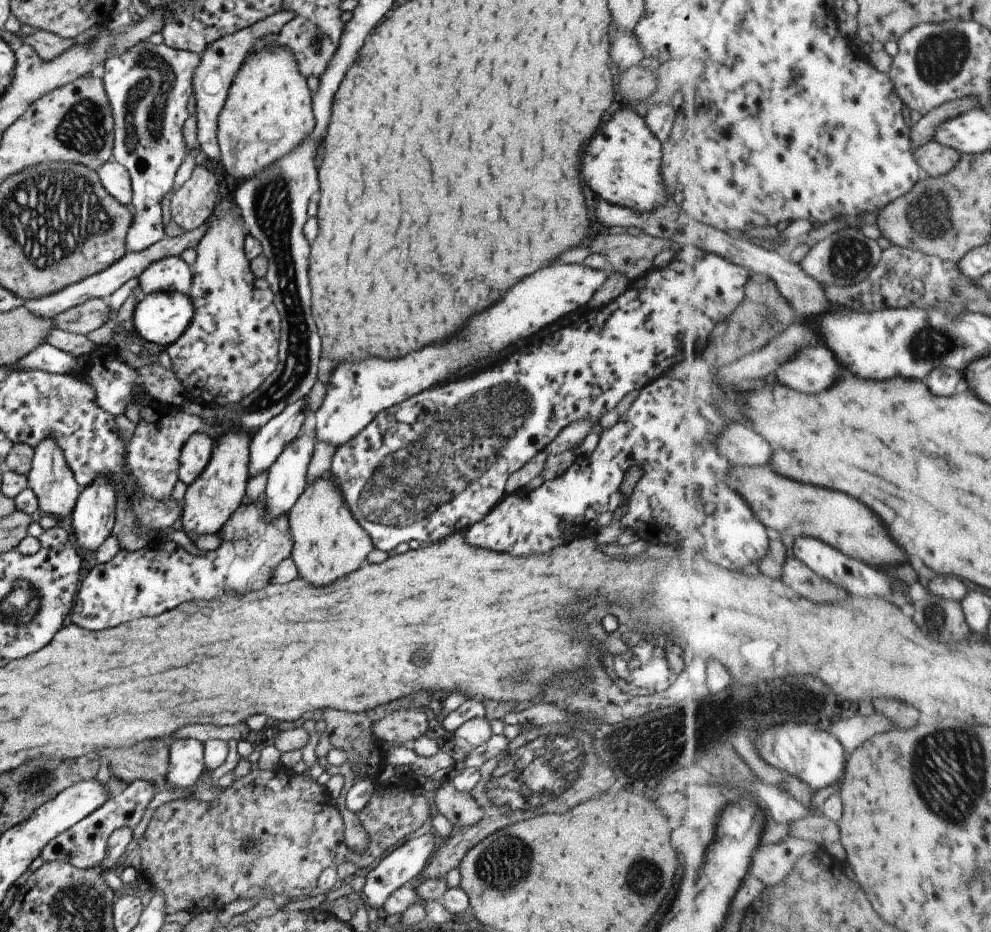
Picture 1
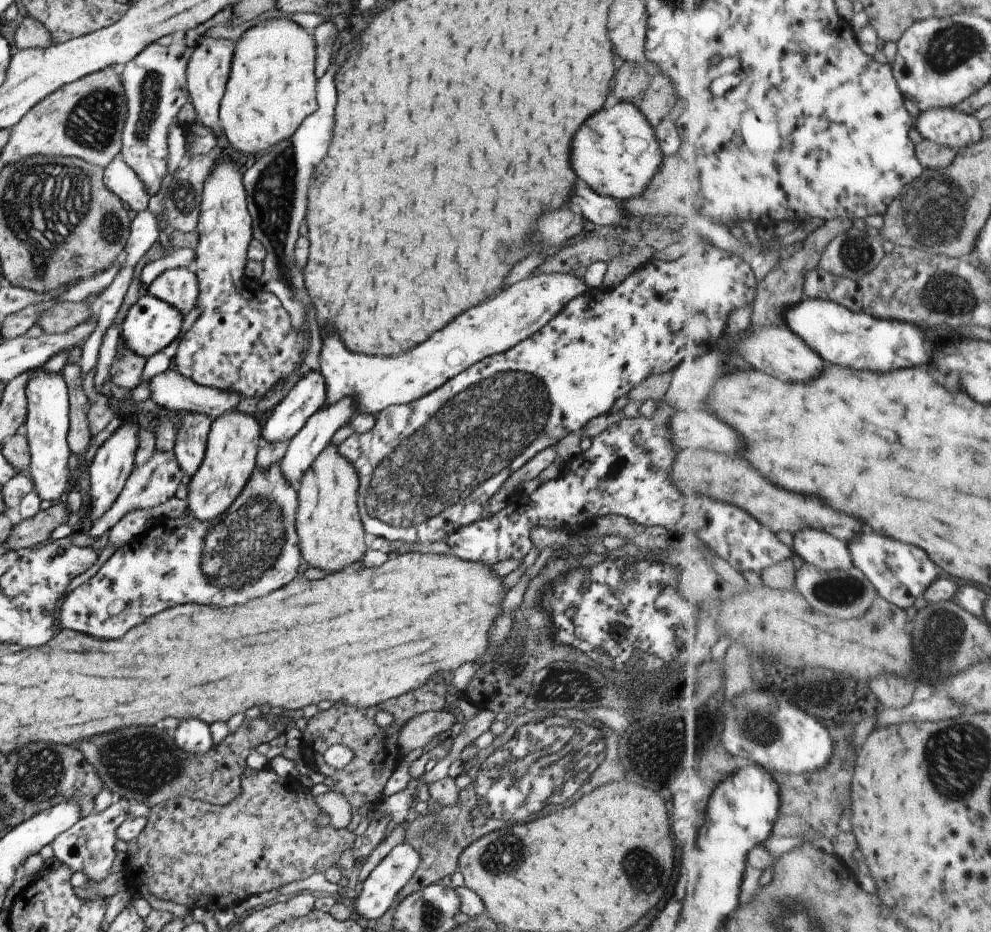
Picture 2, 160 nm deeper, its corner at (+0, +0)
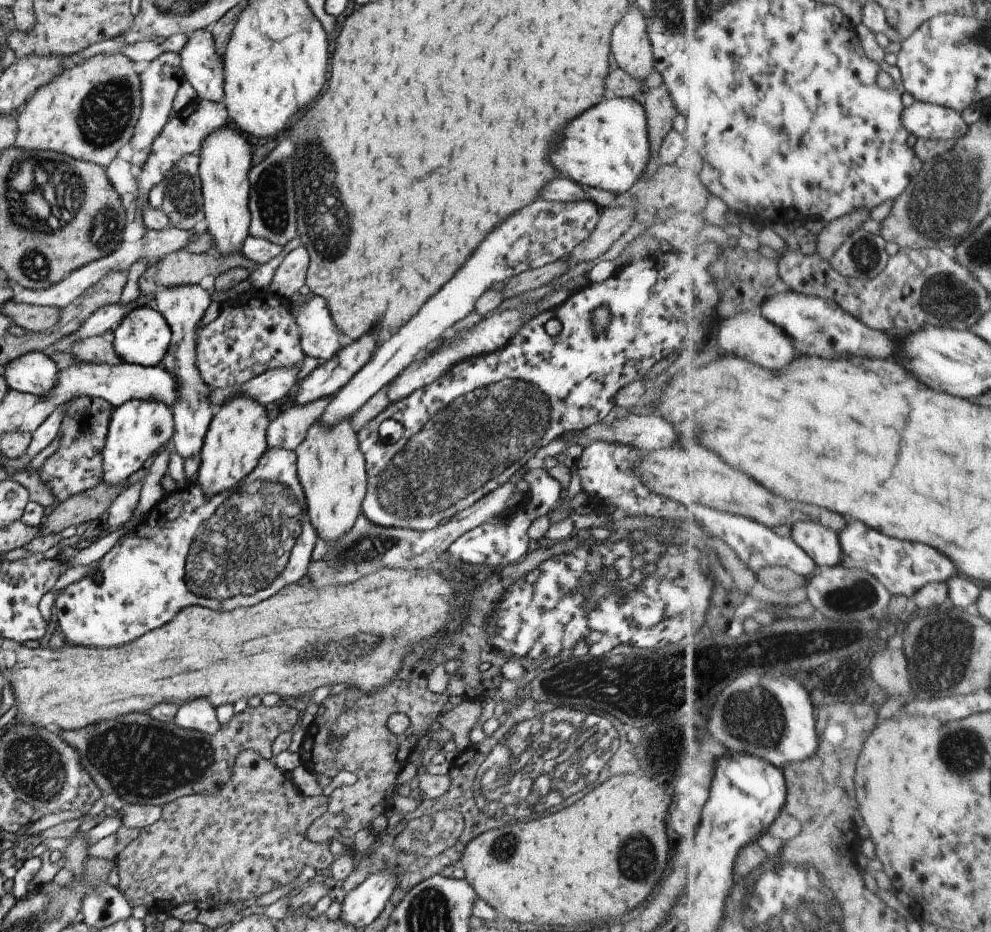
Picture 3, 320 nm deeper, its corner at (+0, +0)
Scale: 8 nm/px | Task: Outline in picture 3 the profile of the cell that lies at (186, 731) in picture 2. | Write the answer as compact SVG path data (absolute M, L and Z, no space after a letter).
M196 698L182 704L176 712L174 722L180 728L196 729L211 735L217 733L221 725L216 716L216 708L206 698Z

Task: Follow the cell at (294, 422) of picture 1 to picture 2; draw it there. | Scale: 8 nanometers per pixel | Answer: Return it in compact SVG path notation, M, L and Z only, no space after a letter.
M307 369L272 410L261 432L262 441L275 443L291 439L326 404L327 388L322 373Z

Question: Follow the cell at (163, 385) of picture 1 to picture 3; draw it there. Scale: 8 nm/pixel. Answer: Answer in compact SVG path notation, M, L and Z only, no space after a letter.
M102 335L91 336L73 344L68 352L80 363L106 363L115 365L121 358L115 353L113 344Z

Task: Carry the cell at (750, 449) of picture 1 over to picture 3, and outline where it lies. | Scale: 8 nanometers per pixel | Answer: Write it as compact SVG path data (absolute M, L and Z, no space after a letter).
M636 410L630 412L628 416L620 419L613 417L614 413L611 413L608 419L593 424L587 429L574 433L564 434L561 436L561 439L566 440L568 445L580 444L580 446L588 447L593 442L602 441L605 443L630 445L646 452L666 448L672 445L676 445L678 442L680 442L673 423L664 420L662 417L659 417L656 414L643 416L640 415Z

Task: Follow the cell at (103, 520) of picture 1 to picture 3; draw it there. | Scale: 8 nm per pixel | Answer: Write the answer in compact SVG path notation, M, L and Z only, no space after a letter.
M130 399L112 411L103 448L103 481L124 485L134 479L148 463L170 445L175 433L173 408L158 399Z

